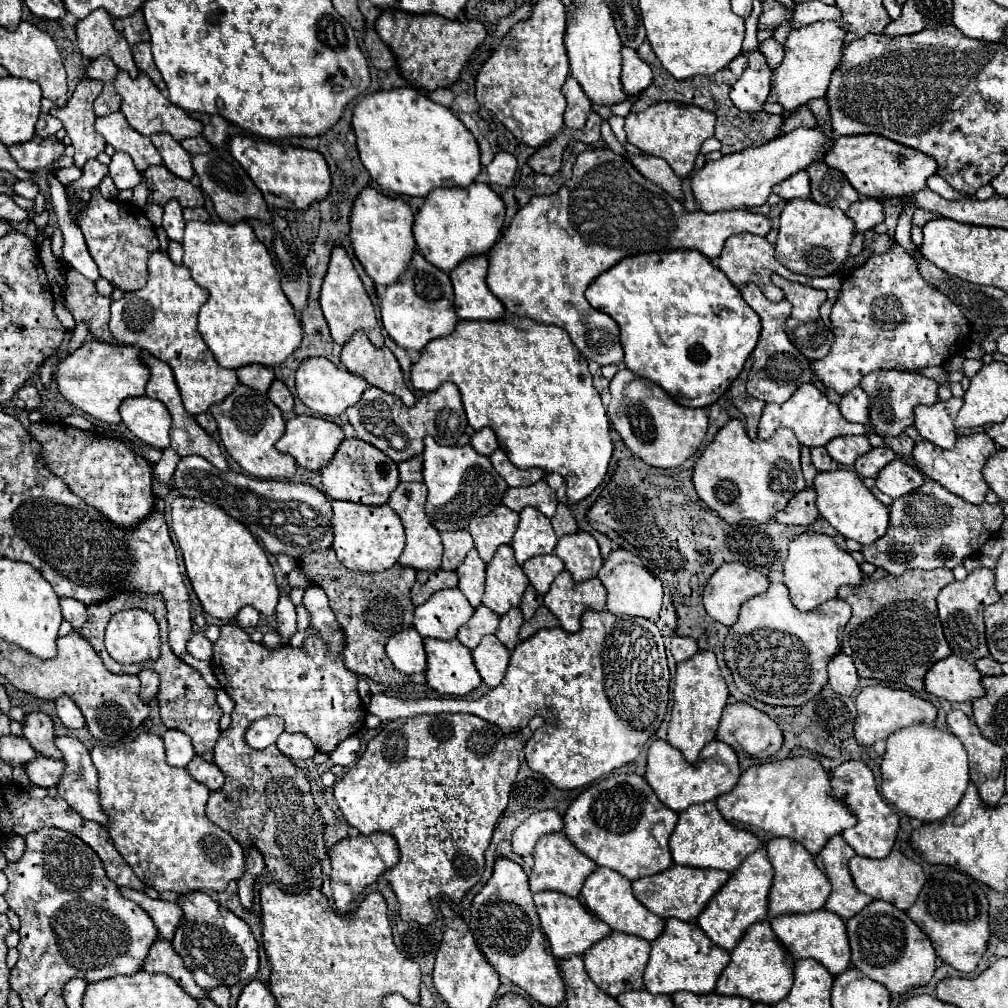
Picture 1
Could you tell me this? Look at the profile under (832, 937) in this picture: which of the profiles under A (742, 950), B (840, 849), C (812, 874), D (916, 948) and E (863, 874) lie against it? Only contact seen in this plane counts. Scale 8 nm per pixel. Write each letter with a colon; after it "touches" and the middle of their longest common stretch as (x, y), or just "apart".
A: touches (780, 940)
B: touches (835, 913)
C: touches (796, 912)
D: touches (848, 942)
E: apart

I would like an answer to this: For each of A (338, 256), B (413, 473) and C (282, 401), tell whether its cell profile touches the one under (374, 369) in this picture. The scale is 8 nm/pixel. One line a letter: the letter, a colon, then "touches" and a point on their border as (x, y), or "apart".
A: touches (367, 338)
B: apart
C: apart

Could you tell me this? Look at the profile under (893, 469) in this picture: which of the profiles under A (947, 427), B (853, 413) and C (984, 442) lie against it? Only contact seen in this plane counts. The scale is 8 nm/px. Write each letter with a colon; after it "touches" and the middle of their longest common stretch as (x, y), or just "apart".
A: apart
B: apart
C: touches (919, 469)

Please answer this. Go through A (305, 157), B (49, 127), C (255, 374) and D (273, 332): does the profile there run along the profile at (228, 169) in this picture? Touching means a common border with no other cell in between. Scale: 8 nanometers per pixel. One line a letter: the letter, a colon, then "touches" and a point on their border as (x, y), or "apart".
A: touches (244, 170)
B: apart
C: apart
D: touches (233, 223)

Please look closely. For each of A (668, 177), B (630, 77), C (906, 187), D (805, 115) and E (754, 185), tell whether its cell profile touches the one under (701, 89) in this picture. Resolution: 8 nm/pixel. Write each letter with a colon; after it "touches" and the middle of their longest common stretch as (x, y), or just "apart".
A: apart
B: touches (649, 66)
C: apart
D: touches (782, 124)
E: touches (751, 147)

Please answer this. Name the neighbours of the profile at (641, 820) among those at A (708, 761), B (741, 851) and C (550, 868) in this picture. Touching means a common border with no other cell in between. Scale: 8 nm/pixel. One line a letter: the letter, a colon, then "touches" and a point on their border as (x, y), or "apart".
A: touches (657, 796)
B: touches (669, 839)
C: touches (578, 848)

